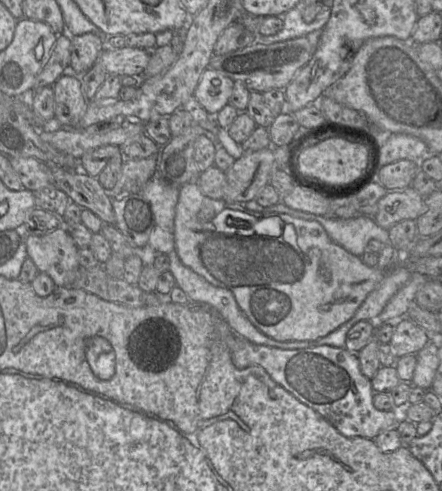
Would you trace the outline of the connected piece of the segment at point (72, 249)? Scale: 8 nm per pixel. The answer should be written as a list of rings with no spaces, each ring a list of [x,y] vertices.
[[[60,226],[43,236],[24,235],[28,257],[41,273],[47,274],[56,287],[70,287],[80,268],[79,247]]]

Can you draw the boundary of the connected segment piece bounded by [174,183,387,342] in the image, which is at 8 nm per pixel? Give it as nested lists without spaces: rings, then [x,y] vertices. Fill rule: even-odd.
[[[188,183],[179,188],[174,221],[174,239],[177,255],[181,262],[202,276],[210,284],[231,291],[238,306],[246,317],[266,336],[281,342],[317,340],[323,338],[349,321],[357,312],[367,296],[381,283],[385,271],[367,266],[361,257],[355,256],[333,242],[324,227],[316,221],[308,221],[279,212],[259,213],[247,209],[242,203],[226,199],[211,199],[205,196],[197,183]]]

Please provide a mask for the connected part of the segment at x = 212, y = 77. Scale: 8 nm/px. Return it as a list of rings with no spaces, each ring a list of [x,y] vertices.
[[[207,67],[195,88],[194,96],[211,115],[216,115],[232,93],[234,81],[221,72]]]

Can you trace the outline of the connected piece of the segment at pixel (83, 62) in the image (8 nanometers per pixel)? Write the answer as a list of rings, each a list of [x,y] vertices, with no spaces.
[[[92,33],[73,36],[69,71],[75,75],[82,75],[97,62],[103,50],[101,39]]]

